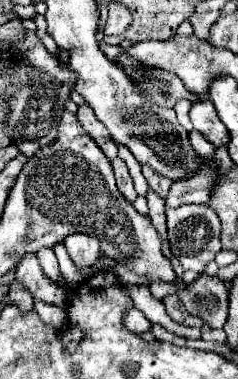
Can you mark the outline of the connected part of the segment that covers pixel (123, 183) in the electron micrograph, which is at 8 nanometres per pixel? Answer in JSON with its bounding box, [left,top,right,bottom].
[111,157,137,201]

